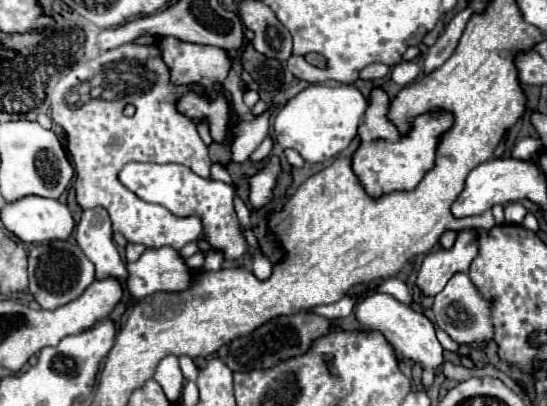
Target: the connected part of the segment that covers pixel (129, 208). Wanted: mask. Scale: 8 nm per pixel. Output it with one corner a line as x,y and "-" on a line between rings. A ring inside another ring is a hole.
125,44
115,50
107,50
99,54
95,60
77,64
63,80
57,82
57,86
51,92
51,118
57,122
65,132
67,132
67,150
71,154
71,160
75,164
75,190
77,190
77,202
83,210
87,208
97,208
103,206
109,212
113,232
123,234
129,242
143,244
147,248
161,248
161,246
171,246
173,250
183,248
187,242
197,242
201,234
201,220
199,218
177,218
169,214
163,206
143,202
141,198
133,196
131,190
127,190
117,174
119,170
129,162
161,162
161,164
183,164
189,166
195,174
209,178
209,154
207,154
207,144
201,140
197,132
197,124
181,114
177,110
179,98
183,98
189,92
205,94
205,86
199,82
193,84
173,84
171,74
167,64
163,62
161,50
157,44
141,46
141,44
-
127,104
135,106
135,114
129,118
123,114
123,108

